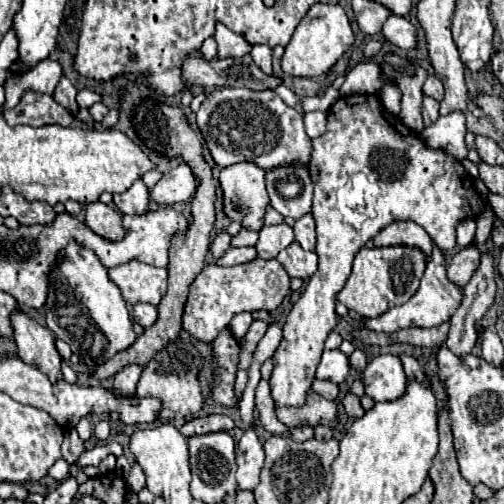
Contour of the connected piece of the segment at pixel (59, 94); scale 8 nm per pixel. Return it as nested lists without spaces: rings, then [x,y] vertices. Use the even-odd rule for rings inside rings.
[[[63,76],[63,78],[59,80],[55,92],[53,92],[53,98],[55,98],[63,108],[67,108],[71,114],[77,114],[79,106],[77,106],[77,102],[75,102],[75,94],[77,94],[75,86]]]

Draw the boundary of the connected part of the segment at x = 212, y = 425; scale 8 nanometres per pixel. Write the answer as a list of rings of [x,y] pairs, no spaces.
[[[205,416],[205,418],[195,418],[191,422],[185,422],[181,426],[181,434],[185,438],[199,436],[199,434],[211,434],[211,432],[229,432],[233,428],[233,420],[229,416]]]

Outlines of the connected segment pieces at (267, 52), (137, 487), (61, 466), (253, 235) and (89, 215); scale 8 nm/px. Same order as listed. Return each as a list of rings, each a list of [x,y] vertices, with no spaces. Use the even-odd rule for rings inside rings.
[[[253,46],[251,56],[253,56],[253,62],[255,62],[265,74],[271,76],[271,56],[273,56],[273,50],[271,50],[269,46]]]
[[[135,462],[133,466],[131,466],[131,470],[129,472],[128,477],[126,478],[126,484],[128,488],[138,493],[146,486],[146,479],[143,470],[141,470],[141,466]]]
[[[61,458],[61,460],[57,460],[57,462],[51,466],[49,476],[51,476],[53,480],[57,480],[57,482],[65,480],[65,478],[69,476],[69,464],[67,464],[63,458]]]
[[[241,230],[237,236],[233,236],[233,244],[231,246],[255,246],[259,240],[259,232],[257,230]]]
[[[101,202],[89,204],[87,212],[85,212],[87,228],[91,228],[95,234],[99,234],[101,238],[107,238],[111,242],[119,242],[125,238],[125,228],[123,228],[121,218],[123,216],[115,208],[105,206]]]

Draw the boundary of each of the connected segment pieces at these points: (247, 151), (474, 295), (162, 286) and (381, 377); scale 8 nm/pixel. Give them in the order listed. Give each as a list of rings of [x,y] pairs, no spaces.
[[[217,88],[215,92],[211,92],[205,102],[201,104],[199,112],[197,112],[197,124],[201,128],[201,134],[207,142],[207,148],[213,156],[213,160],[225,168],[231,166],[235,162],[255,162],[257,166],[261,166],[263,170],[281,166],[281,164],[293,164],[293,162],[309,162],[309,154],[311,154],[311,140],[305,134],[303,128],[303,116],[287,106],[273,90],[249,90],[249,88]]]
[[[483,252],[481,254],[481,264],[477,268],[477,272],[473,274],[473,278],[463,286],[463,292],[465,292],[465,298],[461,302],[461,308],[457,308],[457,312],[453,314],[451,318],[451,330],[449,330],[449,336],[445,340],[445,346],[455,354],[455,356],[469,356],[471,350],[475,348],[477,344],[477,324],[479,320],[485,316],[485,312],[493,306],[493,300],[495,300],[495,292],[497,292],[497,286],[495,286],[495,274],[497,274],[497,262],[495,262],[495,256],[493,252]]]
[[[139,260],[109,268],[109,278],[121,288],[121,294],[129,304],[149,302],[159,306],[167,292],[167,268],[149,266]]]
[[[393,354],[375,356],[365,366],[361,378],[365,384],[365,394],[371,396],[375,402],[389,402],[405,392],[407,376],[399,358]]]

